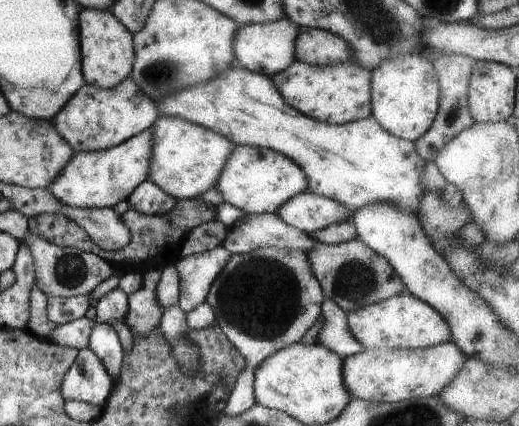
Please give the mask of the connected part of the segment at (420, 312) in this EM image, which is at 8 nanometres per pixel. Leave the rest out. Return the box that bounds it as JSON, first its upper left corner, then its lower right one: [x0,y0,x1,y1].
[347,291,451,349]

